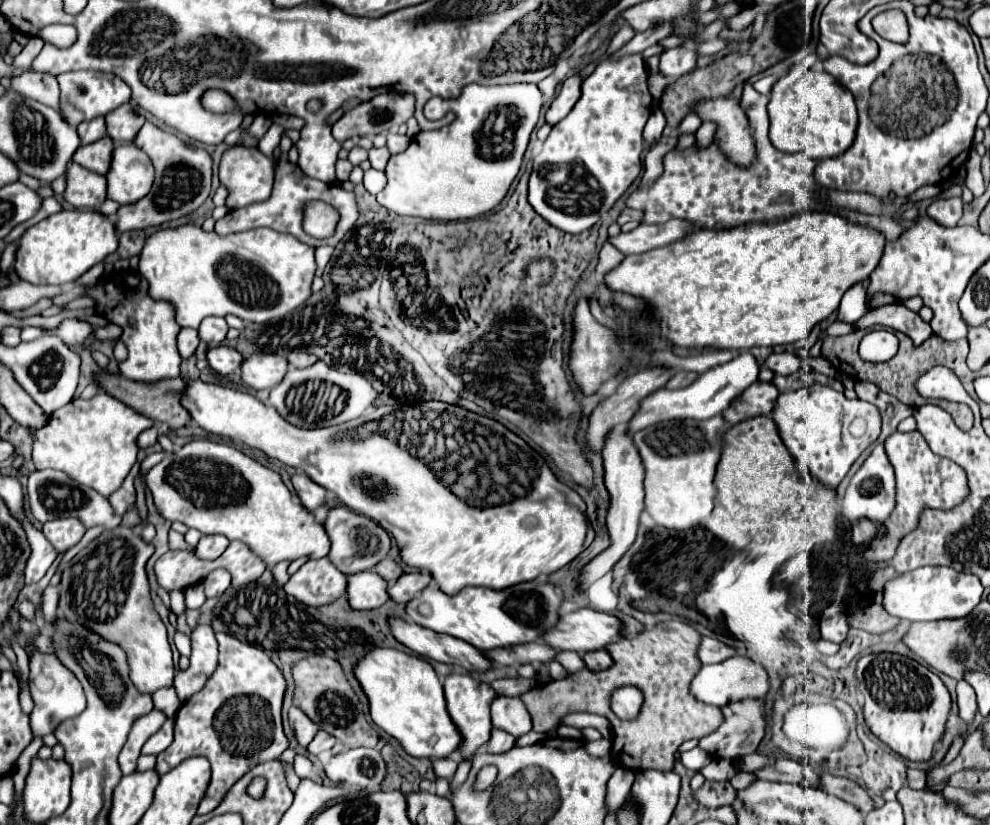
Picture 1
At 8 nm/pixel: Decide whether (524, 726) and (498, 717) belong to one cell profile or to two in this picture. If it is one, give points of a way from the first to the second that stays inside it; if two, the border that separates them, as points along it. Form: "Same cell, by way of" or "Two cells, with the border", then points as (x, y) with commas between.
Same cell, by way of (509, 726)

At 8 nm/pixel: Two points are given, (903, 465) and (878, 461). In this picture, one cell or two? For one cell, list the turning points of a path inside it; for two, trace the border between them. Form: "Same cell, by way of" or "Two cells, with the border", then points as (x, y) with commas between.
Two cells, with the border (881, 526), (886, 522), (886, 519), (891, 515), (895, 507), (894, 468), (888, 459), (885, 442)

